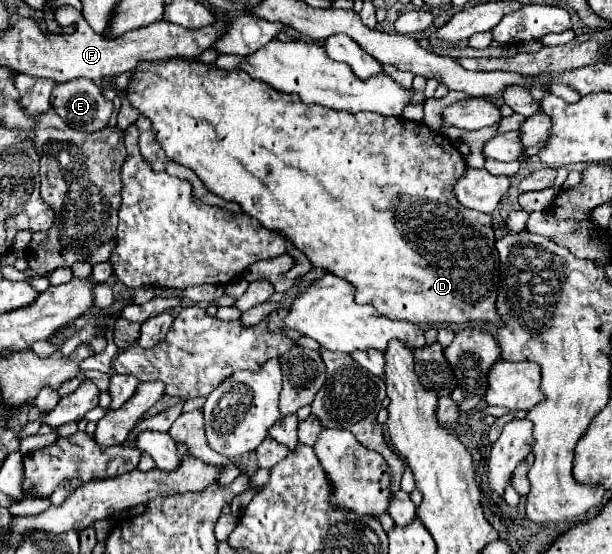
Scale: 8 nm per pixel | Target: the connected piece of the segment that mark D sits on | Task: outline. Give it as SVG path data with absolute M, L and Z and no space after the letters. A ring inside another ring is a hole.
M167 59L167 61L141 61L135 69L135 79L129 83L129 103L139 109L153 123L153 133L167 157L193 169L205 187L223 197L225 201L235 201L243 211L255 217L267 229L279 229L289 237L295 247L299 247L311 261L311 265L321 265L329 273L353 283L357 287L355 301L371 303L375 309L395 321L409 321L415 325L433 323L493 323L495 327L505 325L497 313L497 271L499 257L495 249L493 221L485 213L471 211L463 207L453 197L453 185L465 173L467 163L457 147L441 133L433 133L425 123L413 123L403 117L381 117L379 113L337 113L335 109L325 109L323 105L305 105L297 95L287 95L271 89L263 81L249 77L241 69L223 71L213 65L195 63L187 59Z

